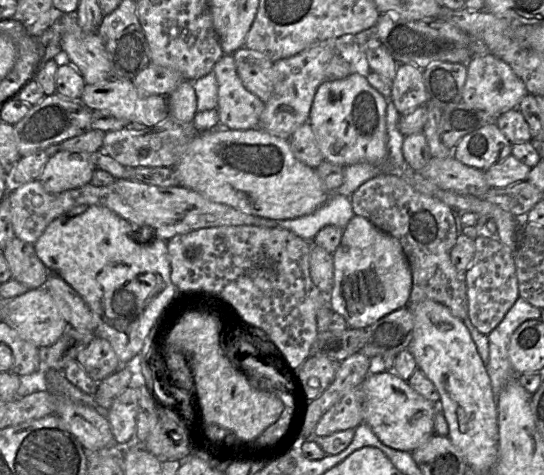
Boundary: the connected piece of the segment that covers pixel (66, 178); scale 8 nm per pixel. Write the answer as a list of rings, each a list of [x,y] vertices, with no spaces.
[[[60,150],[48,158],[38,179],[51,193],[81,187],[91,181],[96,169],[91,154]]]

